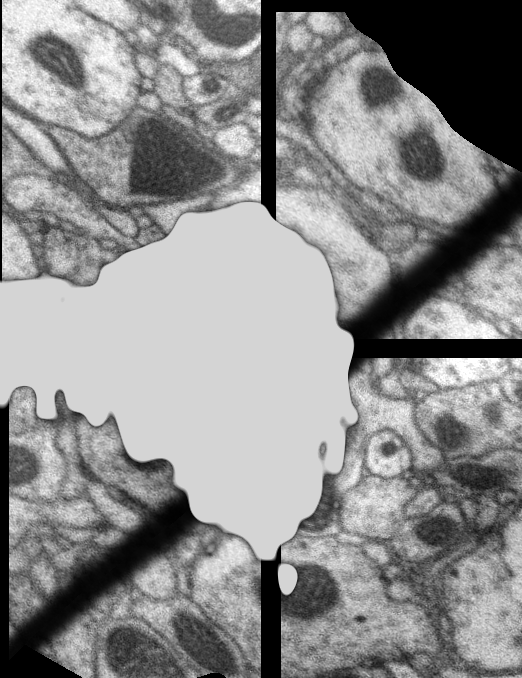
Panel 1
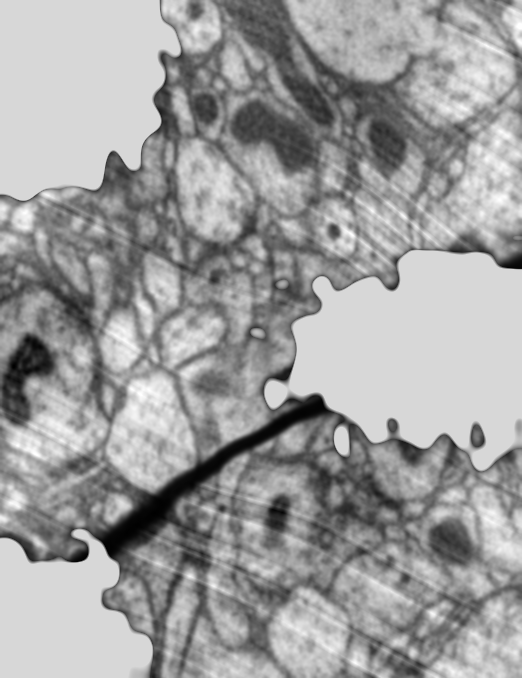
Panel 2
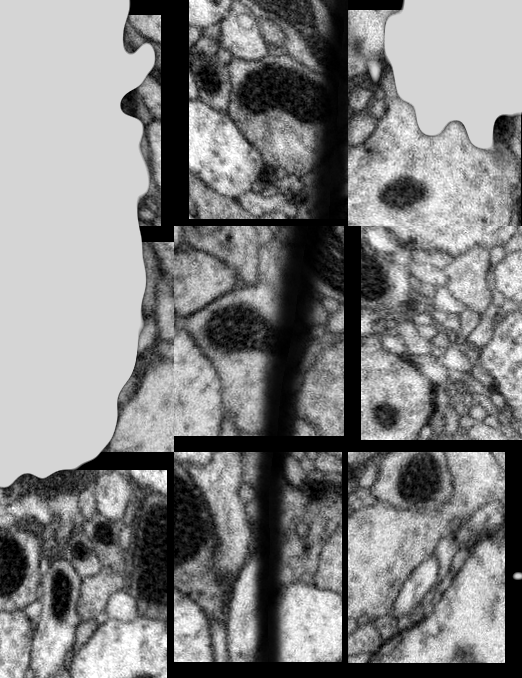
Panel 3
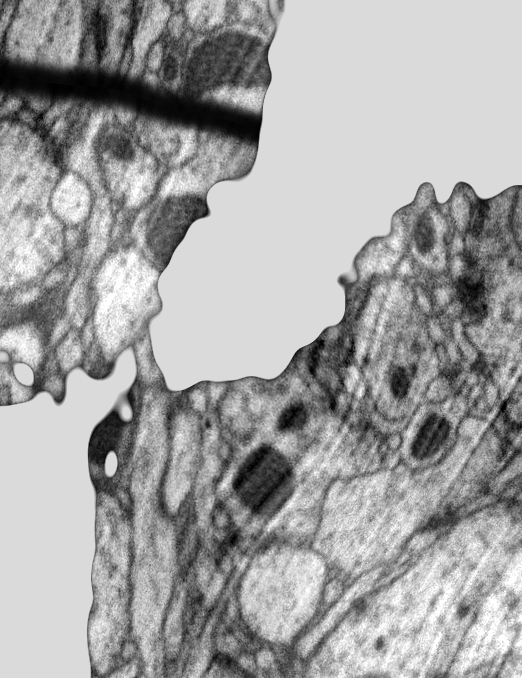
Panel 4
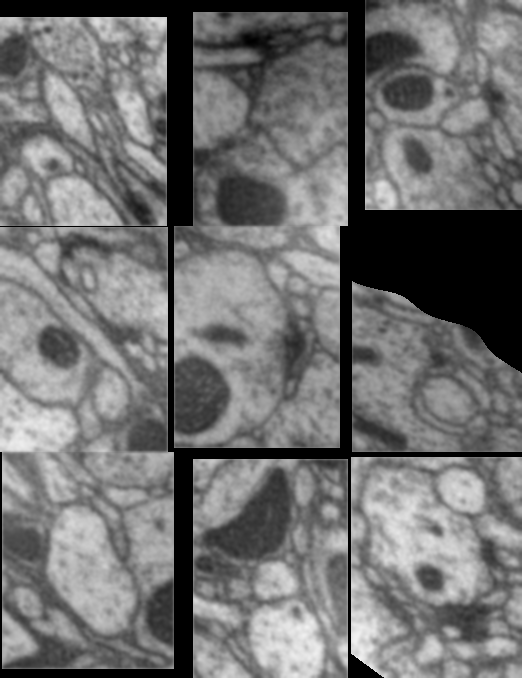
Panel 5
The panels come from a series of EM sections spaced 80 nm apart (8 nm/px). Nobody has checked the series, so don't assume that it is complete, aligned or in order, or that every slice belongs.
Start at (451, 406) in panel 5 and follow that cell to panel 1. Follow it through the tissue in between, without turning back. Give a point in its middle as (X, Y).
(154, 573)

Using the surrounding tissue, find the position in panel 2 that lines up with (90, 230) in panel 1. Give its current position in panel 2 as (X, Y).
(229, 546)

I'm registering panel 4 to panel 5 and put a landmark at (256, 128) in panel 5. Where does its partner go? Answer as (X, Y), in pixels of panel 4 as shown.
(318, 545)

